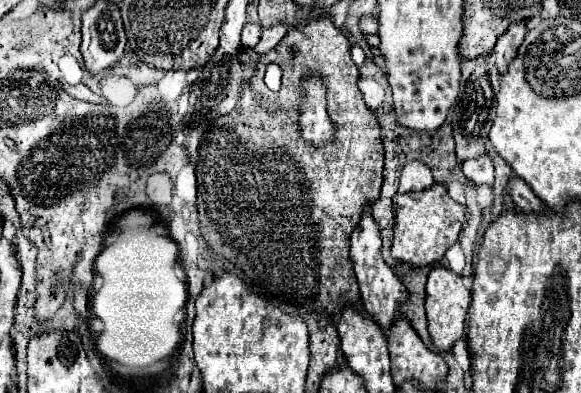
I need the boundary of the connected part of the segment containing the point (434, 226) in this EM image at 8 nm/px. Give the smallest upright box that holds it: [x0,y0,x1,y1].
[391,184,465,266]

